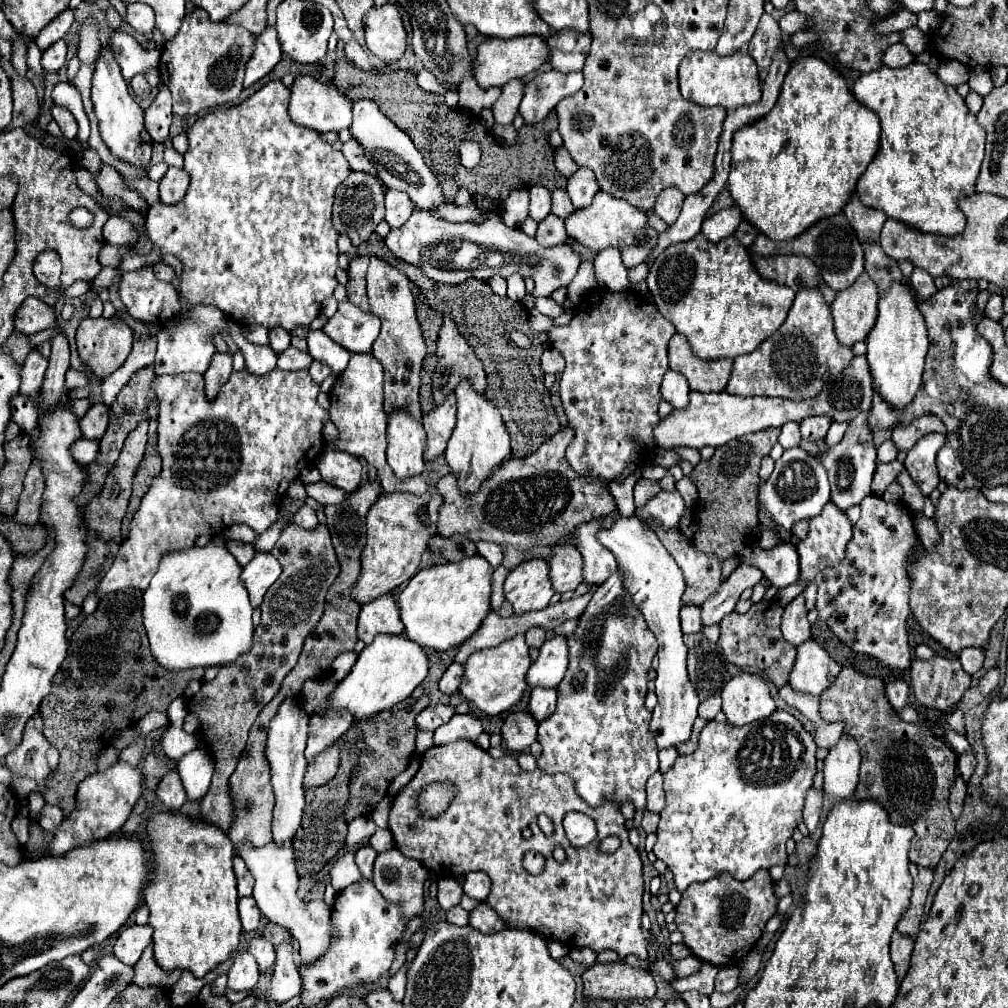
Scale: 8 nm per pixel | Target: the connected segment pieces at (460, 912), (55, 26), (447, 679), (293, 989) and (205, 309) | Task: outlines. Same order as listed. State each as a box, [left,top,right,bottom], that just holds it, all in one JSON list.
[[446,905,468,925],[35,9,74,51],[438,663,464,695],[264,943,300,1005],[156,305,232,375]]

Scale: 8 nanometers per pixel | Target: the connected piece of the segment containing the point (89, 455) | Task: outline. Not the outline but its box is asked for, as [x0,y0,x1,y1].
[70,439,98,465]

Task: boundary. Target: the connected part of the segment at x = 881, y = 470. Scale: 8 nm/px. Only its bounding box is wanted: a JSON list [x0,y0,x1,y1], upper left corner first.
[872,459,904,495]

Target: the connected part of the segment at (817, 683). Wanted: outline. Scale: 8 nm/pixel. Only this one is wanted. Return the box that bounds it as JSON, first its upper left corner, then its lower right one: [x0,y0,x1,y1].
[788,641,840,695]

